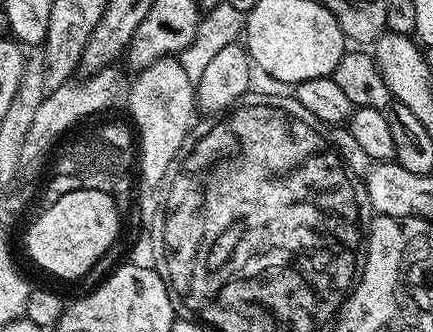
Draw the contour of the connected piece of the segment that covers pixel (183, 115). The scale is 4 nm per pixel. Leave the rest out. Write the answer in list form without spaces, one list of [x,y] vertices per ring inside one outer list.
[[[176,57],[154,61],[144,71],[139,72],[134,79],[136,80],[133,83],[131,80],[130,86],[127,88],[126,100],[128,99],[128,111],[132,114],[133,121],[136,122],[134,131],[138,136],[138,163],[146,163],[146,167],[162,167],[177,159],[181,154],[180,146],[183,145],[184,138],[187,137],[188,130],[192,127],[192,118],[196,113],[198,114],[194,82],[186,75],[179,58]]]

